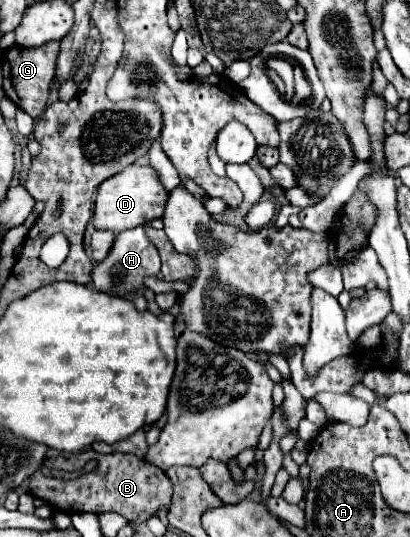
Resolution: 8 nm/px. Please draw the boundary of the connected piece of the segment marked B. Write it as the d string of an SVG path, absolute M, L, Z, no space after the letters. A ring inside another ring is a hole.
M125 453L97 455L97 461L99 461L99 467L95 471L85 473L83 477L73 481L45 477L41 471L35 471L29 479L29 493L33 497L43 499L55 511L63 511L63 513L115 511L129 521L137 519L139 513L157 515L161 509L169 509L173 485L171 485L171 479L161 469L153 467L145 459L139 459L135 455L125 455Z

